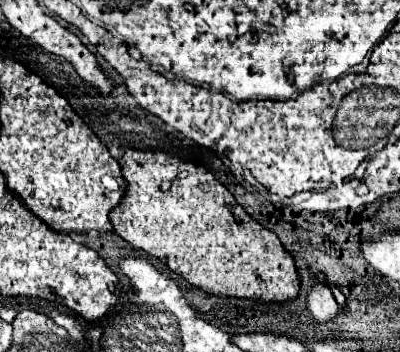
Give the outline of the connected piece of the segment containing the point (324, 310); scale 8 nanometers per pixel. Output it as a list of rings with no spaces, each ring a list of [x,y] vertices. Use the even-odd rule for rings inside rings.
[[[321,284],[319,286],[313,286],[309,290],[307,306],[309,306],[309,312],[313,314],[313,318],[317,322],[323,322],[323,324],[333,322],[339,316],[339,312],[341,312],[339,304],[335,302],[333,292],[327,286],[321,286]]]

